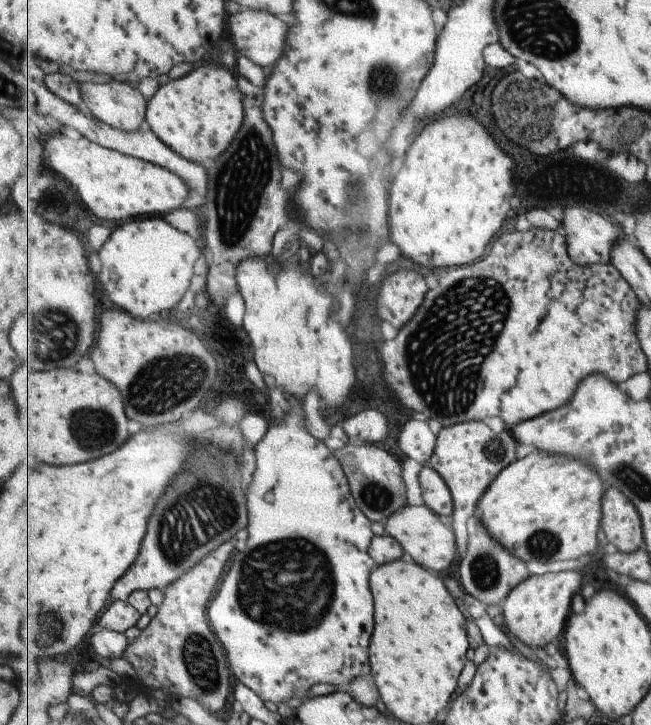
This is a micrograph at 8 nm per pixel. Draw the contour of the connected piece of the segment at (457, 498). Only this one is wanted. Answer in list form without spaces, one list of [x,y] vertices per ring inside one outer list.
[[[469,421],[443,427],[436,440],[436,450],[430,460],[430,466],[437,469],[448,481],[452,489],[455,512],[452,518],[451,531],[455,534],[457,552],[461,559],[466,556],[469,542],[469,520],[478,516],[478,504],[484,494],[491,488],[500,472],[515,462],[517,456],[516,437],[511,430],[495,434],[485,422]]]

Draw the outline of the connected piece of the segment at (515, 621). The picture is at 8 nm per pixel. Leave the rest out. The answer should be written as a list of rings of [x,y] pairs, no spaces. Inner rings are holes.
[[[561,570],[558,573],[550,572],[543,575],[534,575],[520,584],[508,594],[508,598],[501,605],[505,618],[505,628],[517,639],[525,643],[529,648],[545,648],[547,644],[555,645],[556,638],[563,634],[568,624],[568,618],[572,614],[573,597],[580,592],[583,587],[583,576],[579,571]]]

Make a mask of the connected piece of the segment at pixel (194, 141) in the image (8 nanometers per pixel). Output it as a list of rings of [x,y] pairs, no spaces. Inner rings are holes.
[[[207,64],[193,69],[180,79],[171,79],[161,86],[157,94],[148,102],[148,114],[146,115],[146,127],[160,137],[175,152],[188,158],[190,161],[207,166],[224,154],[239,130],[244,126],[245,108],[243,108],[243,94],[237,84],[237,73],[235,70],[227,70],[224,66]]]

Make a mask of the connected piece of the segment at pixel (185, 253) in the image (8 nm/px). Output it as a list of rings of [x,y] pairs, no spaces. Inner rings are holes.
[[[143,217],[117,228],[101,250],[101,284],[107,296],[123,310],[141,319],[175,308],[191,286],[195,264],[201,258],[193,236],[177,230],[163,217]]]

